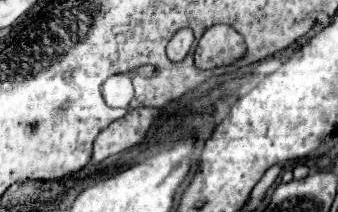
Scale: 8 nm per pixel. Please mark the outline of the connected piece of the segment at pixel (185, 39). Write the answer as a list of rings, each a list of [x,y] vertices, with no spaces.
[[[180,29],[174,39],[168,43],[168,57],[172,61],[182,61],[186,57],[186,53],[192,49],[192,43],[194,43],[194,35],[190,29]]]

